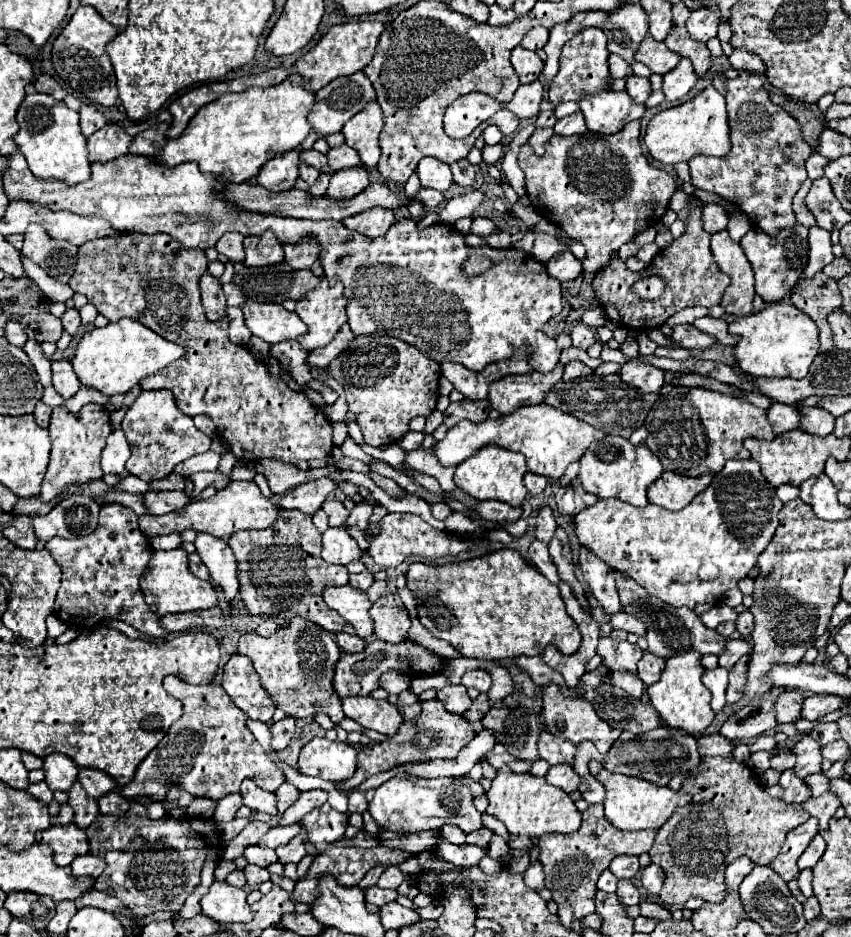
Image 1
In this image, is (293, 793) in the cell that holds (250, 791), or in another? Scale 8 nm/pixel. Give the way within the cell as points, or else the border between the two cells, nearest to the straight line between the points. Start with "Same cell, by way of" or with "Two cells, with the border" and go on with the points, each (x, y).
Two cells, with the border (276, 793), (278, 797), (277, 811), (279, 813)

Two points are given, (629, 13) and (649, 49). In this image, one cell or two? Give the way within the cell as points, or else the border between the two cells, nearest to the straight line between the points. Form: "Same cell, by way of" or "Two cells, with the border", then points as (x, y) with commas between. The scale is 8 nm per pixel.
Two cells, with the border (649, 33), (642, 40), (634, 58), (648, 66), (652, 73)

